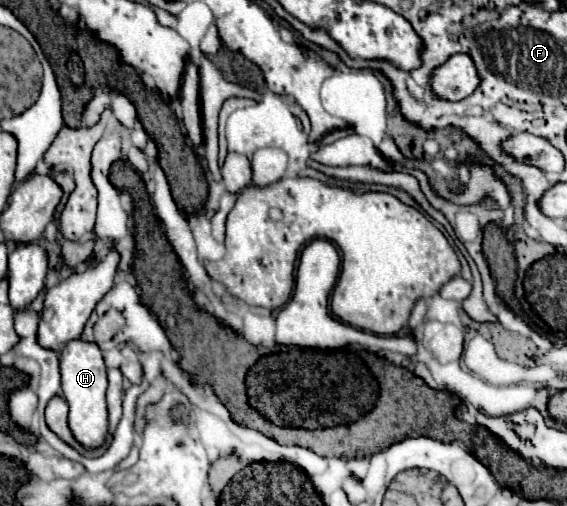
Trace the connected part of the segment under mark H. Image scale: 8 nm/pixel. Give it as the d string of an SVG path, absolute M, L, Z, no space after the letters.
M80 338L70 340L60 354L60 372L62 372L62 392L68 400L70 414L68 424L76 440L86 448L96 448L104 442L108 432L108 412L106 412L106 366L104 356L98 344L84 342Z

